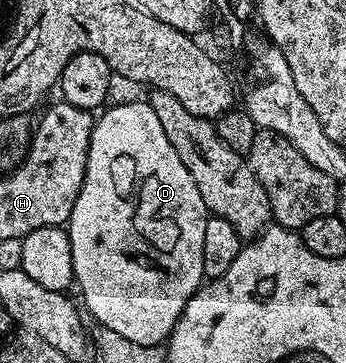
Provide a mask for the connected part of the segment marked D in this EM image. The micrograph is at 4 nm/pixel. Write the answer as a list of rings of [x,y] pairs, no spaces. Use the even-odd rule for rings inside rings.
[[[140,101],[140,103],[120,103],[117,107],[110,107],[103,112],[105,115],[101,119],[99,116],[92,124],[90,149],[86,161],[86,177],[66,224],[70,249],[73,251],[74,283],[77,288],[80,286],[80,295],[84,298],[85,303],[83,306],[86,311],[86,306],[88,306],[89,313],[97,319],[95,322],[99,326],[118,333],[118,337],[126,337],[126,341],[131,343],[158,347],[172,334],[186,305],[205,282],[202,269],[202,240],[206,238],[206,221],[210,217],[210,212],[206,201],[202,201],[202,193],[198,193],[198,185],[194,185],[194,177],[190,177],[190,172],[186,170],[186,165],[182,165],[178,153],[174,153],[174,145],[170,145],[166,133],[162,133],[162,125],[158,122],[158,117],[154,114],[151,105],[146,101]]]

